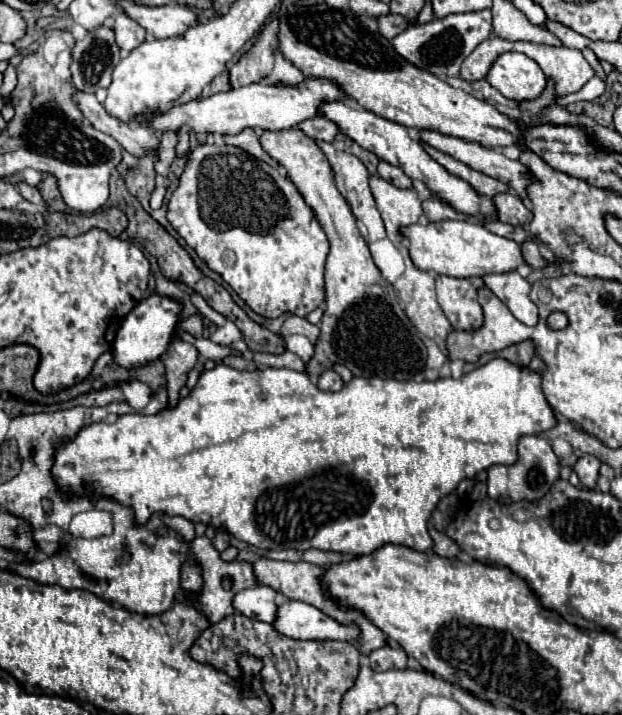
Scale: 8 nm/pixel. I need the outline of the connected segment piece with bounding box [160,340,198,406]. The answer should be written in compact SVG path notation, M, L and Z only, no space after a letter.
M176 340L170 344L170 348L162 354L160 360L164 362L164 368L166 368L168 396L170 396L168 404L174 406L178 402L178 390L186 384L188 372L198 362L198 350L184 340Z

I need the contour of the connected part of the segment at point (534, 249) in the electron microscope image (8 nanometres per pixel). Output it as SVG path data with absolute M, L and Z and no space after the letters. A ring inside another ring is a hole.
M526 240L526 242L520 244L520 250L522 250L522 258L524 258L524 262L526 262L528 266L532 266L532 268L542 268L542 266L546 264L546 260L542 258L536 242Z

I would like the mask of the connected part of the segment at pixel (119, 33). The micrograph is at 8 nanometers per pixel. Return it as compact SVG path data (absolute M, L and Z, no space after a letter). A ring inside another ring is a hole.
M118 12L114 16L114 32L116 32L116 44L122 50L130 52L144 42L144 28L136 20L130 20L130 16L126 16L124 12Z

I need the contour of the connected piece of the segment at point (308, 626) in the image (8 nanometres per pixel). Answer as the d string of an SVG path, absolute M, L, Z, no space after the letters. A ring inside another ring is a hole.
M282 602L278 604L274 630L282 636L296 640L356 640L356 626L342 626L328 618L320 610L304 602Z

